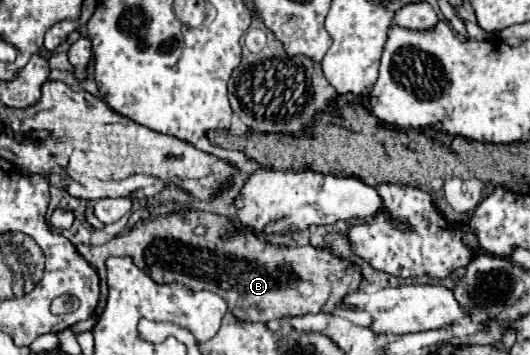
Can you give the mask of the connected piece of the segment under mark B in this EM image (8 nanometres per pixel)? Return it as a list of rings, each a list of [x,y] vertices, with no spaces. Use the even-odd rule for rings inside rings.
[[[180,209],[162,217],[142,219],[132,229],[116,235],[100,247],[78,245],[80,255],[100,275],[102,297],[94,315],[100,317],[106,307],[106,259],[112,255],[134,259],[136,265],[144,269],[156,283],[182,283],[190,291],[214,291],[228,303],[230,313],[238,321],[248,323],[302,313],[328,313],[332,307],[346,309],[342,305],[342,297],[348,291],[358,289],[362,281],[360,269],[356,265],[350,265],[324,249],[316,249],[312,245],[284,249],[264,243],[246,231],[236,231],[230,241],[222,241],[220,235],[224,231],[236,231],[230,219],[206,211]],[[196,225],[204,225],[208,231],[204,235],[194,235],[192,229]]]

